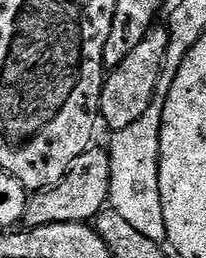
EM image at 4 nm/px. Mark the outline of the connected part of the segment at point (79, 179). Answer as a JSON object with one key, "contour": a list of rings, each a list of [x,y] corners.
{"contour":[[[92,148],[75,161],[71,171],[50,190],[41,190],[30,195],[27,211],[22,220],[24,227],[45,224],[90,223],[99,217],[108,205],[111,196],[111,156],[106,149]]]}

